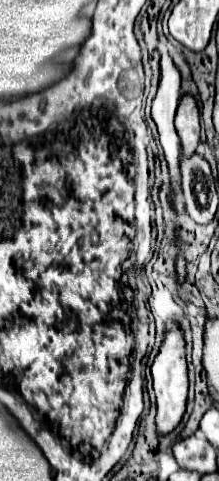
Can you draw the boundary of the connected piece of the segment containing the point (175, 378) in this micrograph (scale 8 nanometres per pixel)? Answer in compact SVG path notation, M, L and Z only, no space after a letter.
M175 329L169 333L159 349L159 355L153 361L151 367L153 375L153 387L155 387L155 397L157 397L157 417L155 417L155 429L157 435L169 435L183 419L185 415L185 401L187 401L187 365L185 365L185 341L181 329Z

